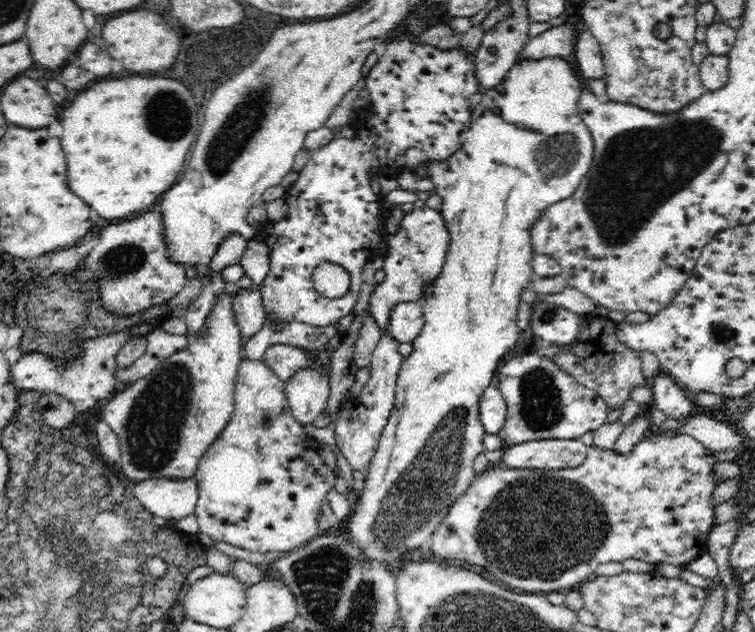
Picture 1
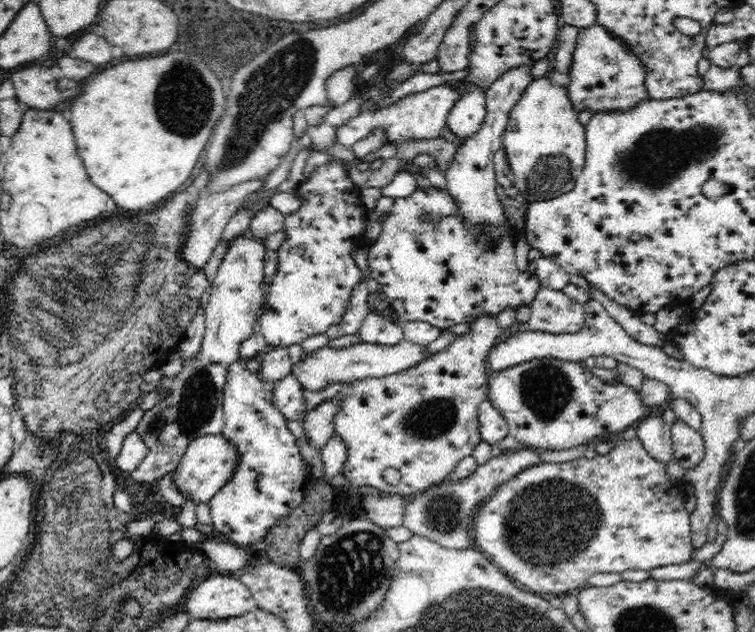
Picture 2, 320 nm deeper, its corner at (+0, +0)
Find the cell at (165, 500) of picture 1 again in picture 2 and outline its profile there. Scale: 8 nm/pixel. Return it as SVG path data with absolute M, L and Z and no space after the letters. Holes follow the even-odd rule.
M222 433L206 434L194 438L188 444L183 457L177 466L175 483L186 498L194 502L209 502L209 500L231 479L239 465L239 452L233 442Z

